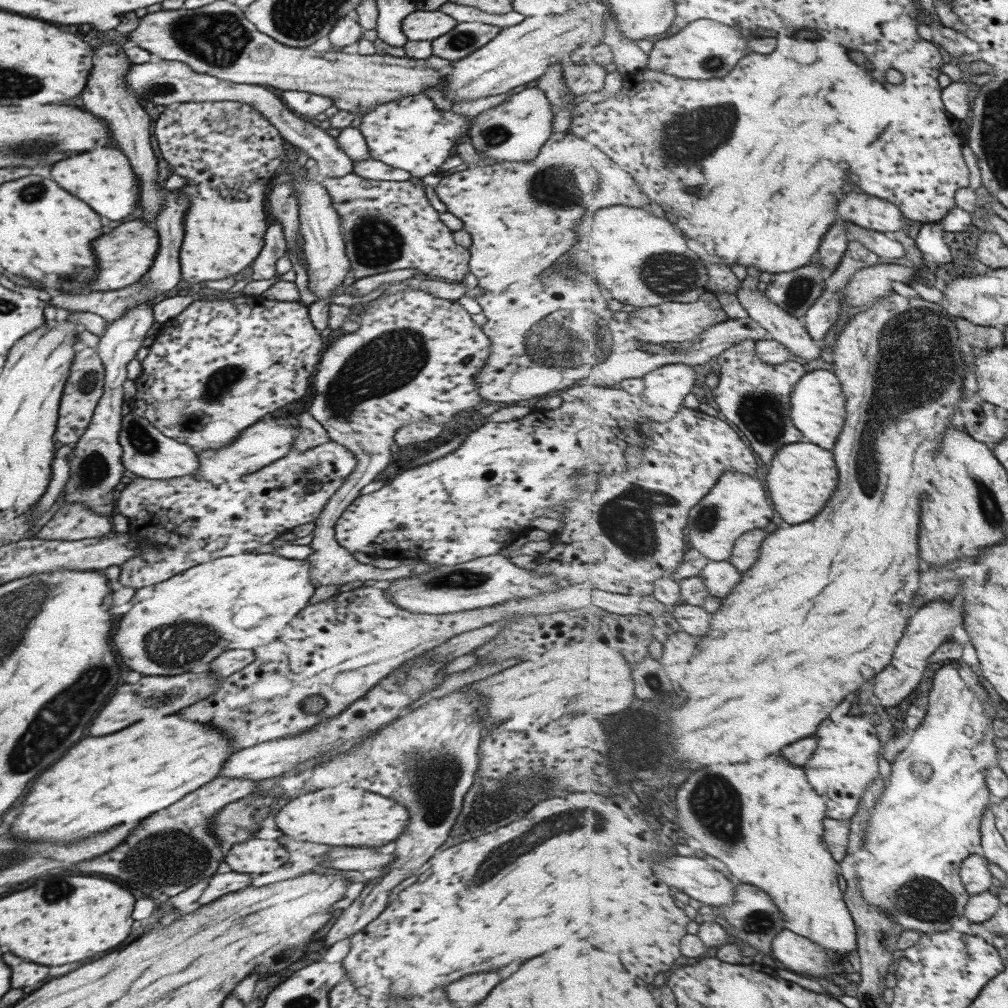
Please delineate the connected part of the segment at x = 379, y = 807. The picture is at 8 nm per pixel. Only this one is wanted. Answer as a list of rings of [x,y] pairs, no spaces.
[[[323,788],[287,802],[275,814],[275,826],[285,836],[327,846],[383,846],[395,840],[407,822],[407,810],[397,802],[355,788]]]

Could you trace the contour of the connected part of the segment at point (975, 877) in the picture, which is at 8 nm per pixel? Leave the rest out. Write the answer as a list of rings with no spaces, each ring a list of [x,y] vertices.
[[[983,853],[972,854],[965,860],[961,869],[961,880],[965,883],[966,889],[973,894],[994,891],[993,874],[987,864],[988,858]]]

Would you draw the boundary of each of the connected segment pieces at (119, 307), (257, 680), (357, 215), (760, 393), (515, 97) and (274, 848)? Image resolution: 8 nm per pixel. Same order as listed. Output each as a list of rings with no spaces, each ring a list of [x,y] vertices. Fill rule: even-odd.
[[[160,184],[164,203],[156,216],[153,224],[158,236],[157,254],[153,259],[149,270],[142,276],[138,282],[128,284],[127,286],[118,288],[117,290],[91,291],[87,294],[67,294],[57,293],[51,294],[49,302],[55,308],[63,308],[75,312],[91,312],[103,317],[106,326],[112,323],[116,318],[122,317],[127,309],[133,308],[139,303],[151,301],[154,297],[171,290],[180,280],[180,264],[178,263],[178,251],[183,236],[183,219],[186,208],[188,207],[188,196],[186,194],[177,193],[177,190],[167,191]]]
[[[569,584],[527,599],[511,599],[487,608],[447,614],[423,614],[397,608],[391,599],[387,598],[383,585],[361,586],[337,593],[323,602],[306,605],[296,614],[287,628],[282,630],[281,635],[271,642],[252,648],[253,662],[221,679],[213,694],[191,704],[179,714],[185,718],[193,718],[195,722],[209,722],[211,726],[219,728],[234,744],[232,746],[234,752],[257,743],[294,737],[296,734],[313,730],[315,726],[321,724],[321,721],[328,721],[329,717],[337,716],[401,663],[423,654],[423,651],[431,650],[461,632],[481,628],[512,614],[549,615],[561,611],[584,611],[591,606],[602,610],[610,618],[621,615],[657,618],[667,615],[671,610],[670,606],[659,602],[653,595],[623,595],[598,589],[593,591],[583,584]],[[308,696],[321,696],[325,700],[325,706],[316,713],[304,713],[301,701]]]
[[[352,172],[341,178],[324,178],[320,184],[330,196],[330,206],[340,216],[345,258],[349,263],[349,274],[355,279],[399,268],[416,268],[420,277],[443,282],[463,281],[468,272],[468,249],[455,244],[451,237],[453,231],[440,221],[423,188],[411,184],[409,180],[375,181],[363,179]]]
[[[742,340],[729,347],[718,357],[721,382],[711,390],[720,414],[735,426],[750,442],[753,450],[765,464],[771,465],[776,452],[795,442],[803,440],[803,433],[792,419],[791,397],[797,383],[807,373],[805,365],[789,361],[783,364],[769,364],[758,355],[756,341]]]
[[[522,87],[516,89],[509,97],[506,97],[495,107],[482,111],[472,118],[471,125],[467,130],[466,140],[471,144],[473,150],[479,150],[479,156],[488,158],[494,163],[511,161],[535,160],[541,146],[549,139],[551,132],[551,119],[553,119],[554,108],[549,104],[544,92],[537,87]]]
[[[247,840],[233,846],[224,853],[222,858],[233,872],[245,874],[261,874],[269,868],[277,868],[287,862],[287,851],[279,841],[275,840]]]

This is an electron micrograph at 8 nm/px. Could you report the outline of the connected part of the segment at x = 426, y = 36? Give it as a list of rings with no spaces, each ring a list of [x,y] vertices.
[[[439,9],[432,11],[415,10],[403,18],[401,32],[406,40],[432,41],[449,32],[457,23]]]

